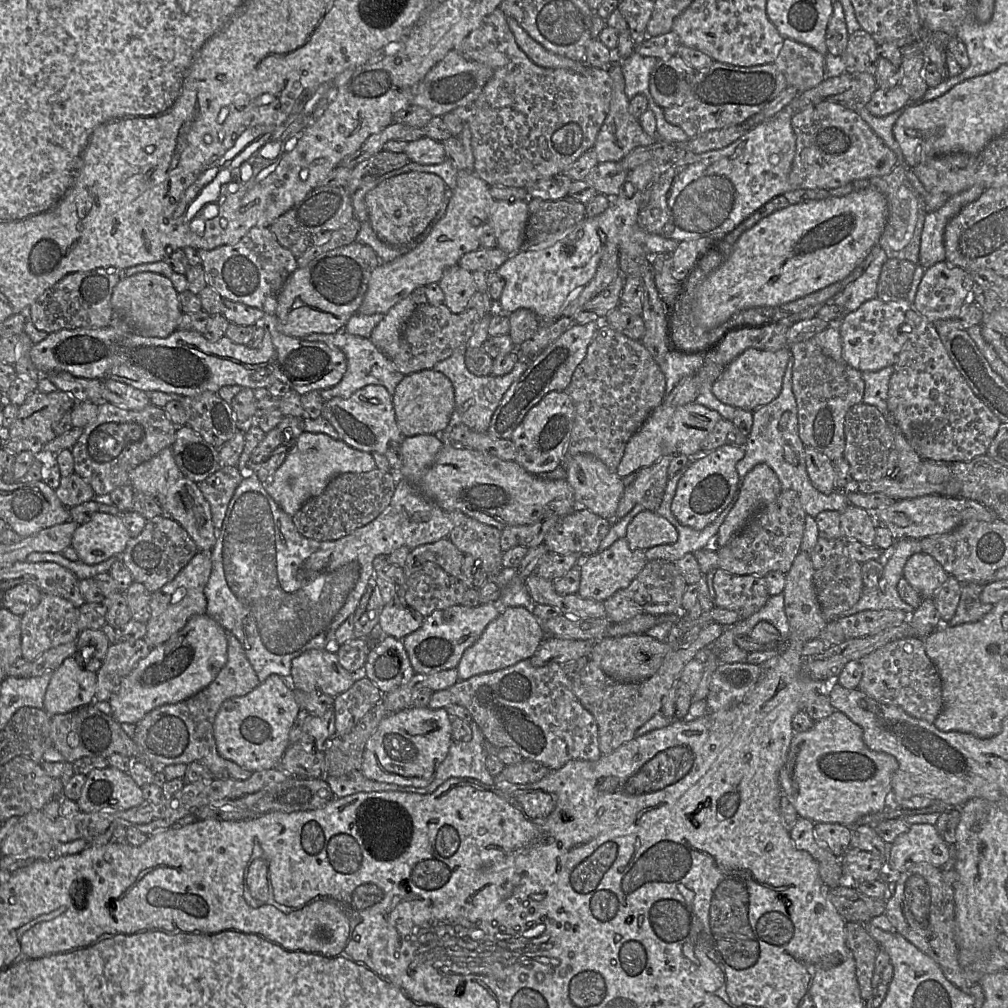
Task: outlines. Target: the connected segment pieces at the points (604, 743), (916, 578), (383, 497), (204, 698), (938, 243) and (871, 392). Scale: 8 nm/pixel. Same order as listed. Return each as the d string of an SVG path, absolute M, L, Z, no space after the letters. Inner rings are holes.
M719 624L704 627L696 639L687 647L672 648L665 657L658 671L650 678L636 683L616 681L607 676L602 669L592 660L572 680L573 692L580 704L595 719L598 727L599 750L602 755L608 755L620 746L635 737L635 732L662 707L662 700L679 680L686 664L693 660L697 651L718 639L726 628Z
M923 552L916 553L907 560L903 575L923 599L933 599L949 577L932 556Z
M377 468L369 472L344 473L335 477L318 496L307 501L292 516L297 531L317 541L338 540L377 518L390 504L397 476Z
M228 631L226 636L227 662L208 686L186 700L153 709L137 723L133 737L141 753L141 759L137 760L143 760L155 770L163 770L172 764L188 765L197 761L207 766L215 779L246 780L252 775L250 770L219 754L214 735L214 722L223 702L232 697L244 696L260 684L239 640Z
M972 186L949 197L939 209L927 213L920 241L919 263L907 294L909 307L913 307L918 287L925 270L932 265L945 261L944 231L948 222L967 204L977 200L986 189Z
M891 365L878 371L862 372L862 378L865 383L862 402L877 407L886 420L887 416L889 416L889 410L887 407L889 382L893 371L894 366Z

